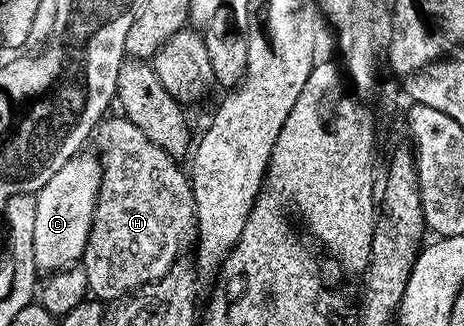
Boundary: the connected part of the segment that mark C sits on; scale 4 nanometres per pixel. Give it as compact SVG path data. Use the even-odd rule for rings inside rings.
M79 153L41 191L35 198L35 233L33 234L33 253L38 272L52 273L72 267L85 254L87 237L95 205L98 187L101 184L101 163L96 154Z

